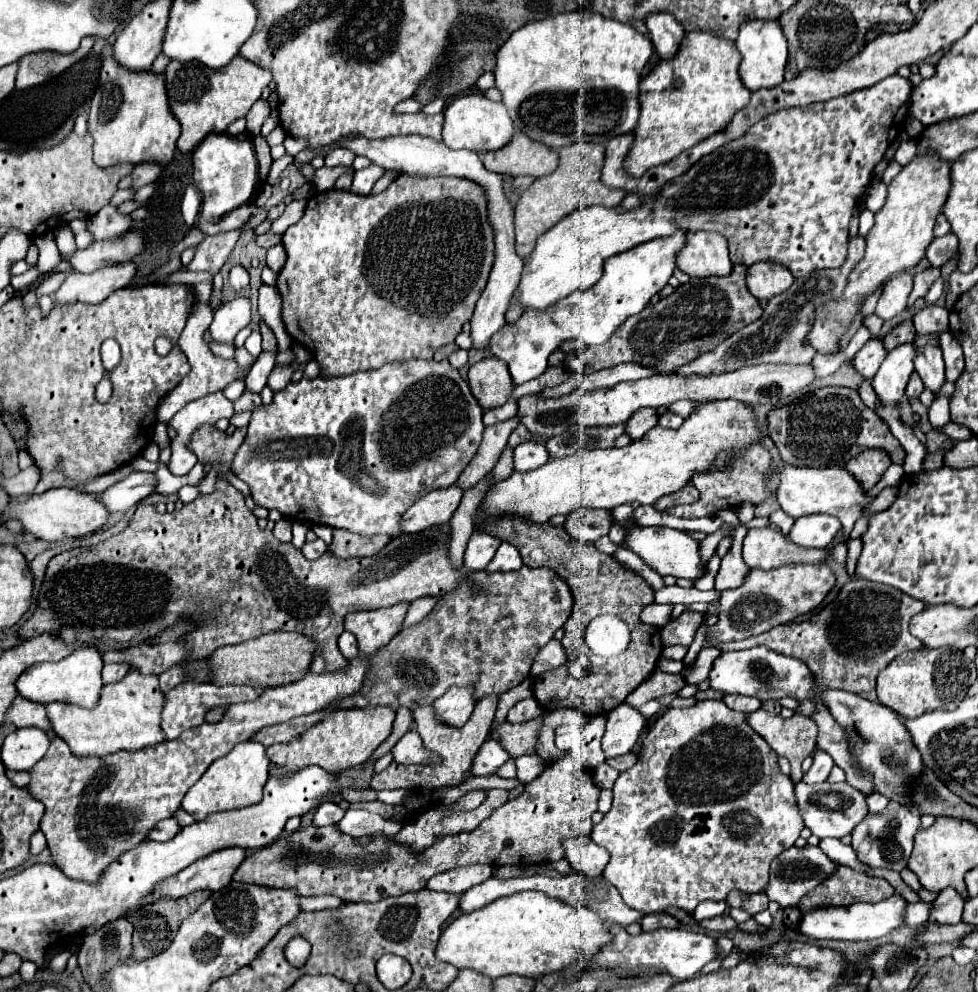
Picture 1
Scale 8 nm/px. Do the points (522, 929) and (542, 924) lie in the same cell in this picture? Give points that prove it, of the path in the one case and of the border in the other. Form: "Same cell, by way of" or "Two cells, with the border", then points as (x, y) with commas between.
Same cell, by way of (532, 925)

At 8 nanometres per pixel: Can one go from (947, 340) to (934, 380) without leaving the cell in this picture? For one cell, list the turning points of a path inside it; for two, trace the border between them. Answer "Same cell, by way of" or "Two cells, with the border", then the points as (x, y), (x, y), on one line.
Two cells, with the border (940, 339), (940, 347), (942, 350), (942, 357), (945, 363), (945, 374), (947, 377), (947, 381)

